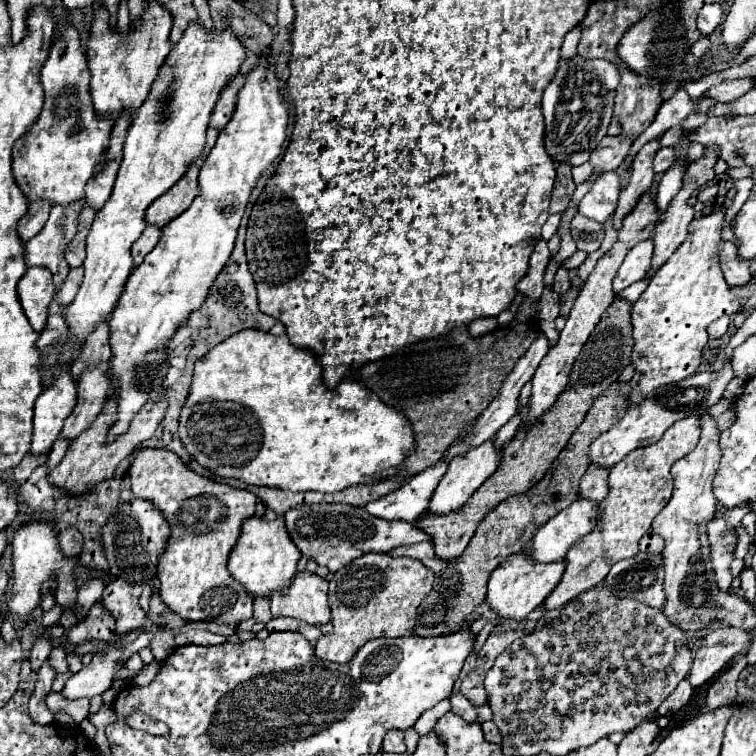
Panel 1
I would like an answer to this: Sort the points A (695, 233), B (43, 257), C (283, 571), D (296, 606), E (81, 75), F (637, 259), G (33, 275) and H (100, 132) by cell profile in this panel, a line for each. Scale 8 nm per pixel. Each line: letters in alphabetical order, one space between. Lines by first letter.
A
B
C
D
E H
F
G

